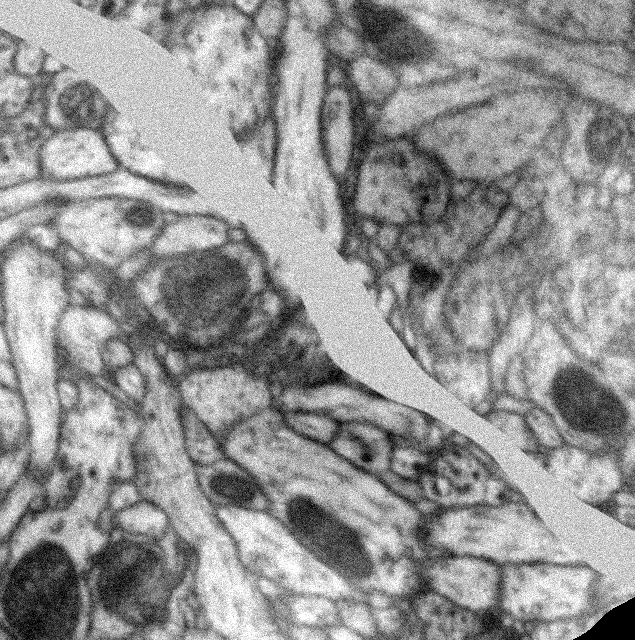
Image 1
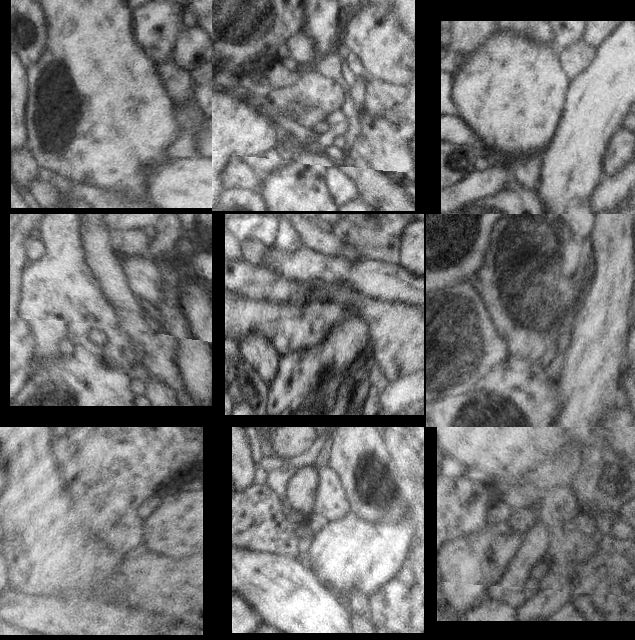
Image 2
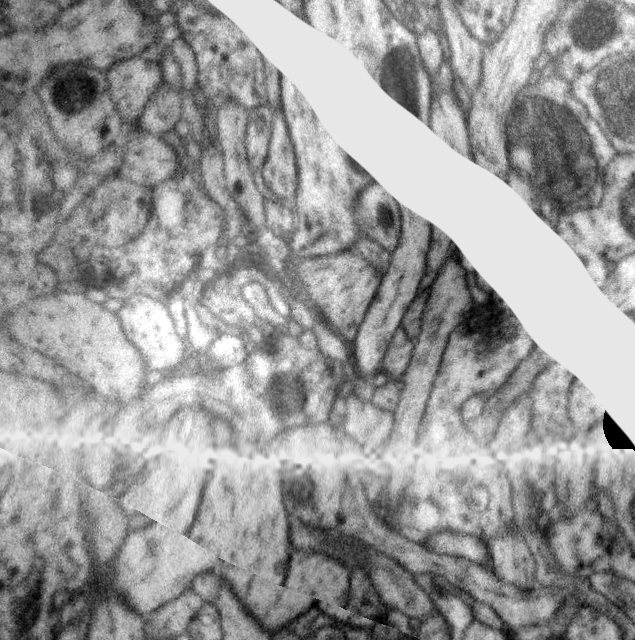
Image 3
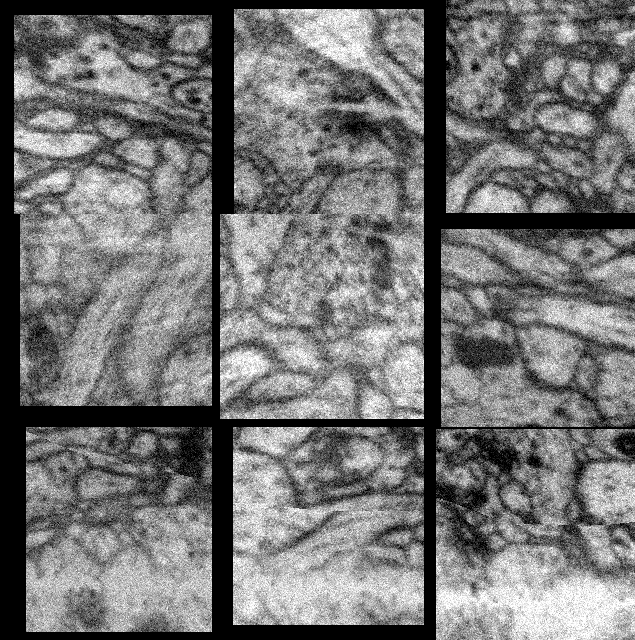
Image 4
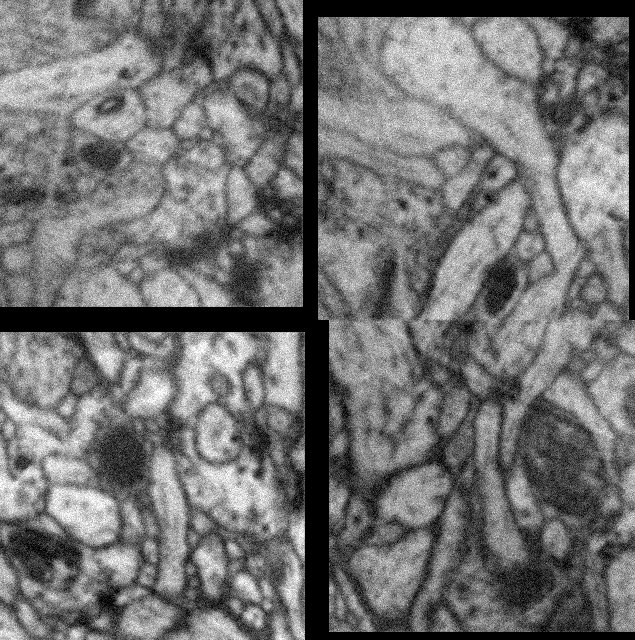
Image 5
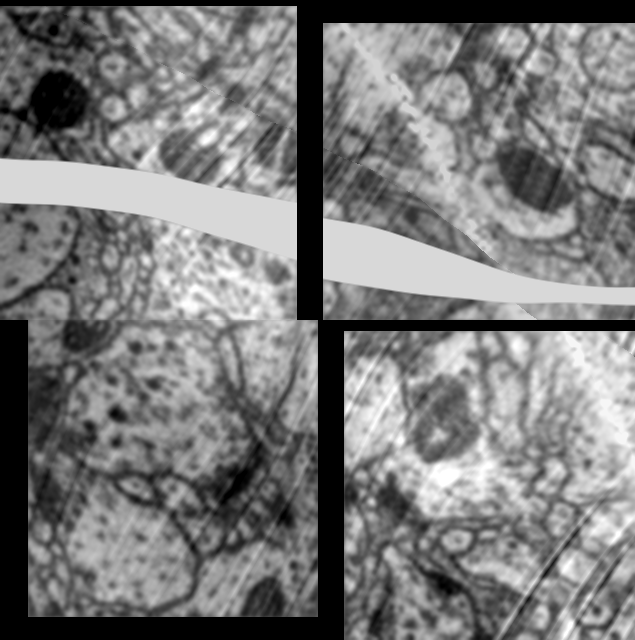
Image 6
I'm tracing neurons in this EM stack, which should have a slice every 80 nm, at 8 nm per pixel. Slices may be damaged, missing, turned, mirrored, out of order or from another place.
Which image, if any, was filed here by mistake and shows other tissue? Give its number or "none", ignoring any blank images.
6

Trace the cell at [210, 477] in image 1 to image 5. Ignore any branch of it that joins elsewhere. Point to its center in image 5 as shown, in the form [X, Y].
[418, 495]

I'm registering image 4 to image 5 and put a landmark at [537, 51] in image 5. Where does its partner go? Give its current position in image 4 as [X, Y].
[523, 547]

